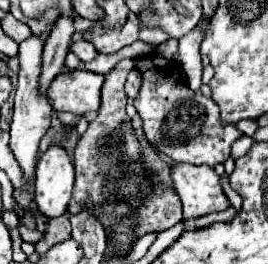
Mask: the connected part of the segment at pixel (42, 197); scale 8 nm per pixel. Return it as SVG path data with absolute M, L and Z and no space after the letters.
M49 147L35 167L35 205L49 219L67 213L75 169L61 147Z

